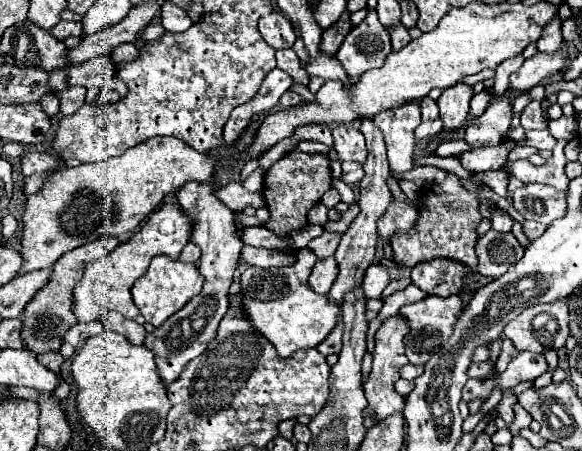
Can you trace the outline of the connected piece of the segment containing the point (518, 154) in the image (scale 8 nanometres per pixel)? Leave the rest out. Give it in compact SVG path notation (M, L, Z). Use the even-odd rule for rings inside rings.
M517 146L507 156L503 169L507 169L508 164L520 159L528 159L531 155L535 154L537 150L530 146Z

